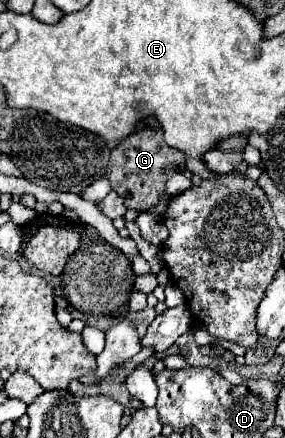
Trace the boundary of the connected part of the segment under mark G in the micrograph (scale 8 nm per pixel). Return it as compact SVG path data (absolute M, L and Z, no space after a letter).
M142 127L130 137L126 137L118 147L112 149L110 161L106 167L106 175L112 191L116 191L128 209L138 213L154 207L162 197L166 197L166 181L170 177L170 147L166 145L162 131L154 131L150 127Z

